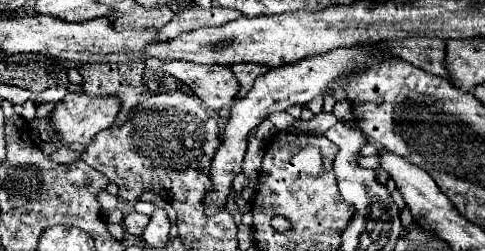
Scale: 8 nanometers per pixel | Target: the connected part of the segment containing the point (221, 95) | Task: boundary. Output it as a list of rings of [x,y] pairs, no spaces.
[[[172,60],[162,62],[162,70],[186,84],[211,110],[221,110],[239,96],[241,84],[229,66]]]

